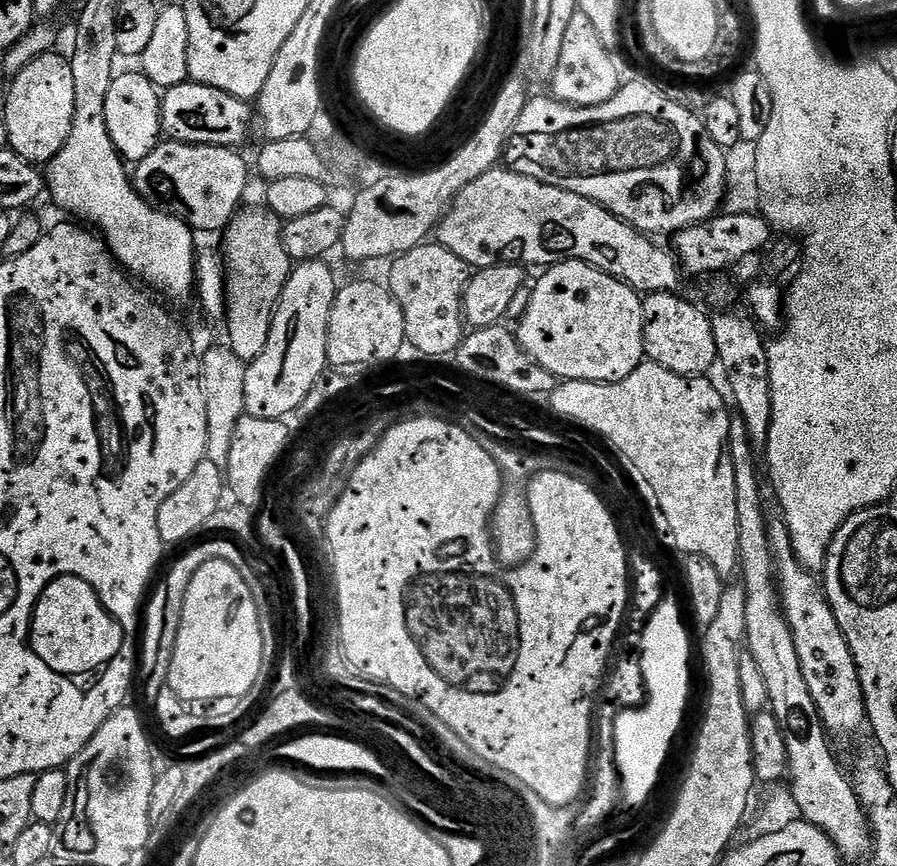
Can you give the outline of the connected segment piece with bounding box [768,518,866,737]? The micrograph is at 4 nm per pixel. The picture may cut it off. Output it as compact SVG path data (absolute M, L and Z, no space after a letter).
M776 518L769 523L768 537L772 553L776 559L776 583L780 586L780 602L784 606L784 617L794 634L794 650L798 650L798 658L802 666L802 678L806 678L806 686L810 686L810 698L820 711L820 717L825 728L833 737L844 736L855 728L864 728L866 717L864 714L864 691L858 678L858 670L854 658L850 654L850 646L834 618L834 610L828 605L828 598L824 594L824 585L816 580L811 571L801 564L796 551L792 548L792 539L783 519Z

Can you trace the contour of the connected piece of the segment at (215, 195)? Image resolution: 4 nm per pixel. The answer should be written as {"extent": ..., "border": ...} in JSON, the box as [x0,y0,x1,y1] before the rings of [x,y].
{"extent":[135,139,250,233],"border":[[[165,139],[135,165],[136,192],[149,204],[171,212],[197,233],[219,233],[236,215],[248,188],[250,164],[238,153],[236,148],[226,146]]]}

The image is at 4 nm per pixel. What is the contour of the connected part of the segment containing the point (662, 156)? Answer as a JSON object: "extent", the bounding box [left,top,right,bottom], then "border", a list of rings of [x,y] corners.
{"extent":[506,80,728,234],"border":[[[632,80],[629,82],[621,83],[620,89],[614,94],[614,98],[610,98],[610,102],[602,102],[598,106],[574,106],[573,104],[567,104],[566,102],[562,102],[561,100],[557,100],[555,96],[551,94],[545,94],[545,96],[536,96],[533,95],[531,99],[528,101],[528,105],[522,110],[522,114],[518,118],[518,122],[514,126],[514,130],[512,131],[512,136],[508,140],[508,147],[506,149],[506,164],[507,167],[511,168],[513,172],[517,172],[518,174],[522,174],[523,176],[529,176],[530,178],[534,178],[538,182],[546,182],[550,186],[558,186],[562,190],[570,190],[574,194],[582,194],[582,198],[590,198],[596,204],[600,204],[606,210],[610,210],[619,220],[624,220],[629,224],[632,228],[637,228],[638,231],[645,234],[656,234],[652,232],[669,232],[669,234],[675,234],[681,232],[682,230],[686,230],[690,227],[691,224],[701,224],[702,222],[706,222],[707,220],[712,219],[713,216],[717,215],[721,211],[720,203],[724,200],[724,191],[728,188],[728,160],[726,157],[725,149],[720,148],[718,146],[718,142],[714,142],[714,138],[710,138],[710,134],[706,130],[706,126],[704,125],[703,119],[699,116],[695,116],[694,114],[687,111],[684,106],[679,105],[675,98],[671,95],[668,97],[666,93],[663,92],[662,89],[659,88],[658,85],[655,84],[652,80]]]}

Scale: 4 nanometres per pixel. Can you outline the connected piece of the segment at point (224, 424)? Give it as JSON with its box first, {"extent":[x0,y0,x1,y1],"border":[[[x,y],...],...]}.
{"extent":[200,346,246,469],"border":[[[221,346],[205,351],[200,365],[206,394],[206,458],[214,466],[227,469],[234,430],[238,430],[238,422],[246,415],[246,362],[232,348]]]}

